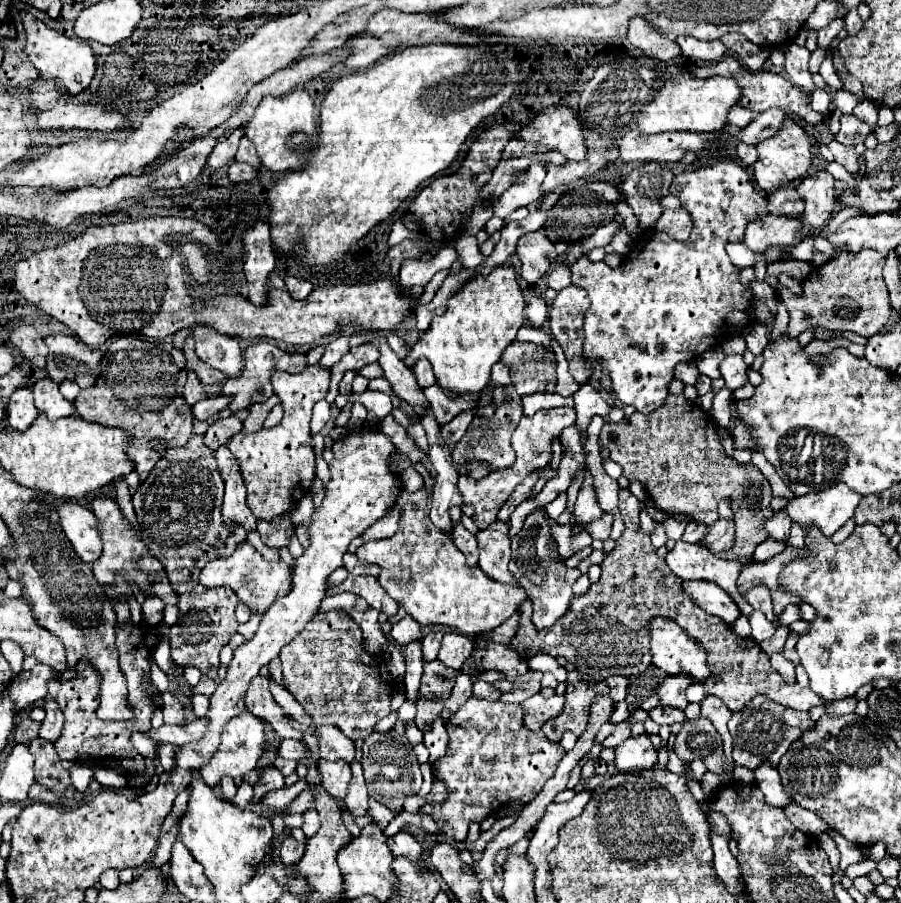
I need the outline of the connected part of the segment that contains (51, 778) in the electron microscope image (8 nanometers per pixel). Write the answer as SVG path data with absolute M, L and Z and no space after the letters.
M36 738L28 744L28 748L36 758L36 764L34 764L36 780L42 782L52 794L62 798L66 786L70 784L70 776L68 776L68 770L62 768L62 762L56 754L54 744L42 738Z

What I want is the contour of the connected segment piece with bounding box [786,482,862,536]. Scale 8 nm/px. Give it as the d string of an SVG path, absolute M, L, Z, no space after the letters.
M844 482L820 492L812 492L788 502L786 512L802 526L818 526L824 536L832 536L848 518L854 516L862 496L850 490Z

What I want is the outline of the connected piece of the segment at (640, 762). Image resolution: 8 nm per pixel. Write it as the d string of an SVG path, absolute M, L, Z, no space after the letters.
M646 734L630 736L620 746L614 748L614 764L620 772L632 768L654 768L656 766L656 748L652 746Z

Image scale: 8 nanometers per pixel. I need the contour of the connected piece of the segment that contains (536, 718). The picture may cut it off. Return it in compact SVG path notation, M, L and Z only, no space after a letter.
M534 694L528 700L522 702L522 710L524 710L524 726L528 730L540 730L544 722L548 722L550 718L556 718L562 712L564 706L564 696L554 694L552 698L544 698L542 694Z

